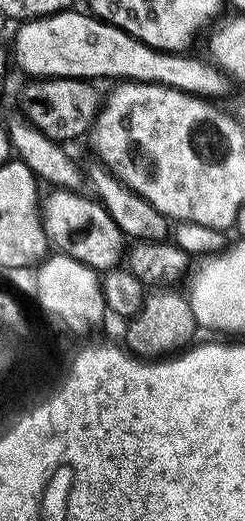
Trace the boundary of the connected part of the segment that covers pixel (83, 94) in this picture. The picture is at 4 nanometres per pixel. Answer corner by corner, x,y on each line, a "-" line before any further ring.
37,78
26,84
28,86
19,98
18,109
46,138
60,144
67,144
70,138
82,139
100,112
101,94
95,91
94,81
82,78

